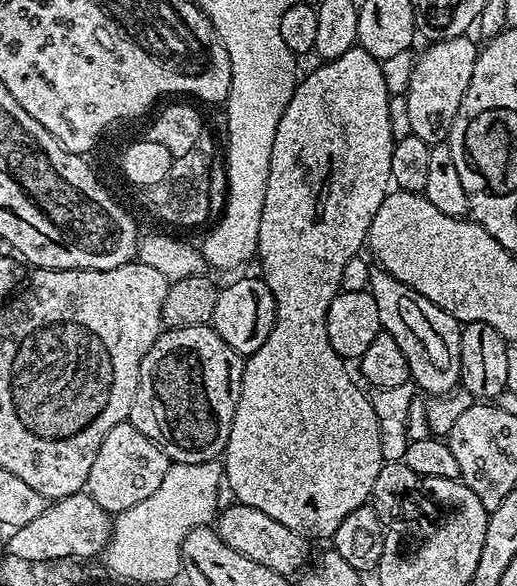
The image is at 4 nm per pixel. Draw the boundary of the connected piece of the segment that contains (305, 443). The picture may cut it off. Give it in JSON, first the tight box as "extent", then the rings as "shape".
{"extent":[222,47,394,539],"shape":[[[353,47],[333,61],[320,63],[313,73],[308,73],[305,77],[303,74],[297,80],[290,103],[286,103],[286,111],[282,111],[282,119],[278,119],[278,131],[274,131],[274,147],[270,151],[270,171],[266,179],[266,199],[262,203],[262,219],[258,223],[256,251],[258,262],[260,261],[259,272],[274,295],[276,322],[270,335],[266,335],[266,343],[262,343],[258,351],[247,354],[242,371],[242,391],[238,395],[238,407],[234,411],[230,439],[222,454],[222,473],[226,478],[227,488],[228,485],[232,488],[232,493],[236,496],[233,498],[239,504],[263,511],[265,515],[270,515],[270,519],[278,519],[278,523],[290,527],[290,531],[298,531],[309,539],[330,539],[334,531],[338,531],[342,519],[346,519],[350,511],[362,507],[371,498],[374,479],[378,479],[378,471],[385,463],[380,442],[380,425],[370,396],[356,386],[357,378],[348,374],[348,369],[344,366],[347,365],[345,358],[339,357],[334,347],[330,347],[330,335],[326,335],[326,311],[330,311],[330,303],[336,298],[336,294],[341,292],[342,267],[346,267],[346,263],[357,257],[365,248],[370,223],[374,223],[374,215],[378,215],[382,199],[390,192],[390,155],[394,136],[392,137],[392,109],[388,106],[388,101],[390,94],[383,78],[381,62],[370,56],[366,50]]]}

